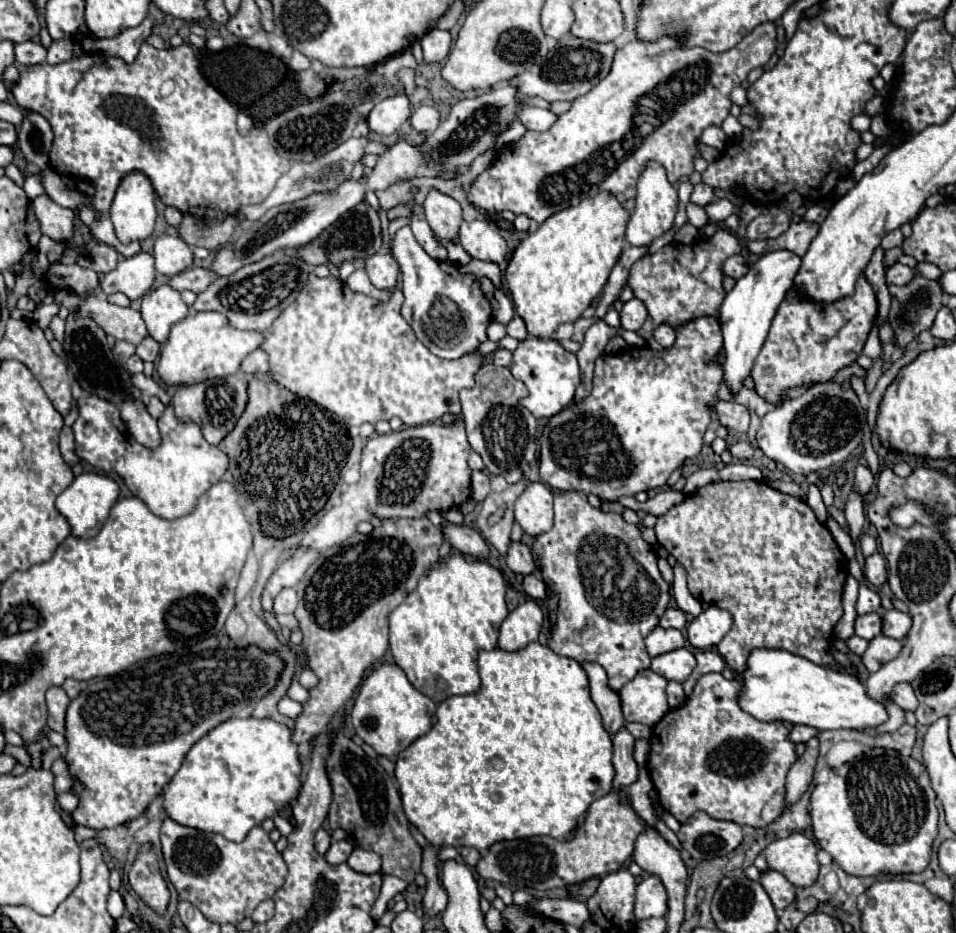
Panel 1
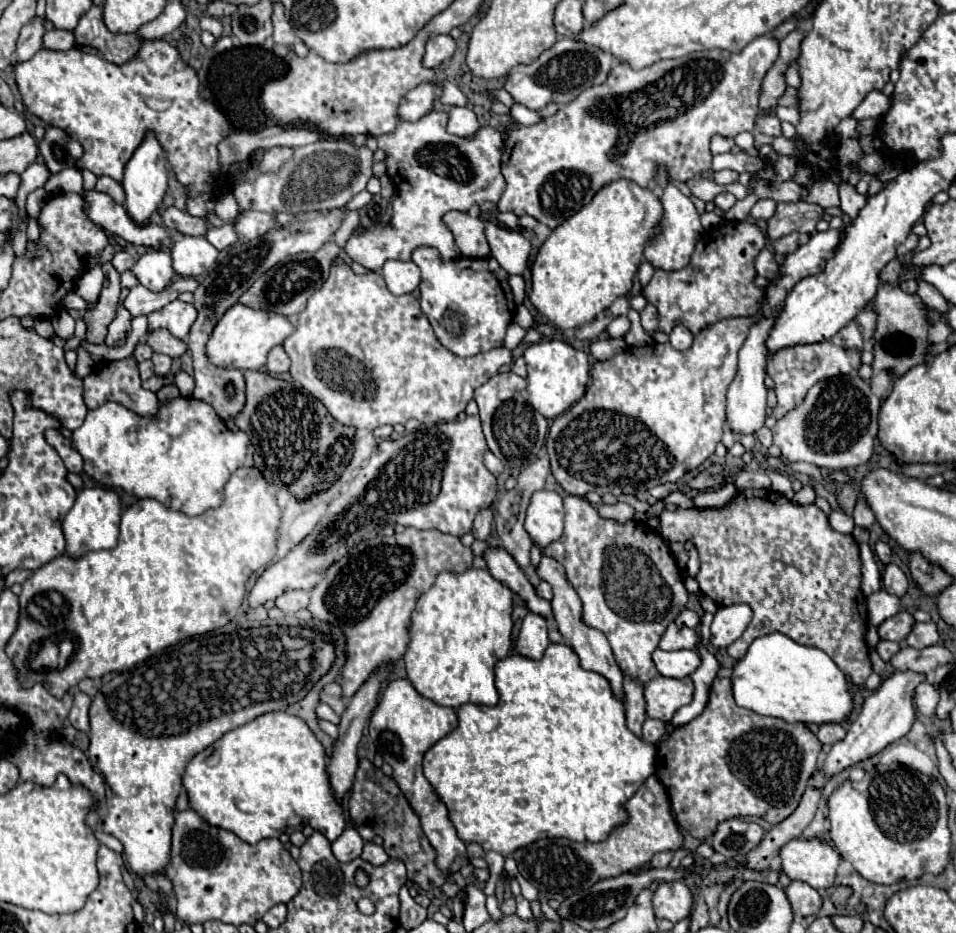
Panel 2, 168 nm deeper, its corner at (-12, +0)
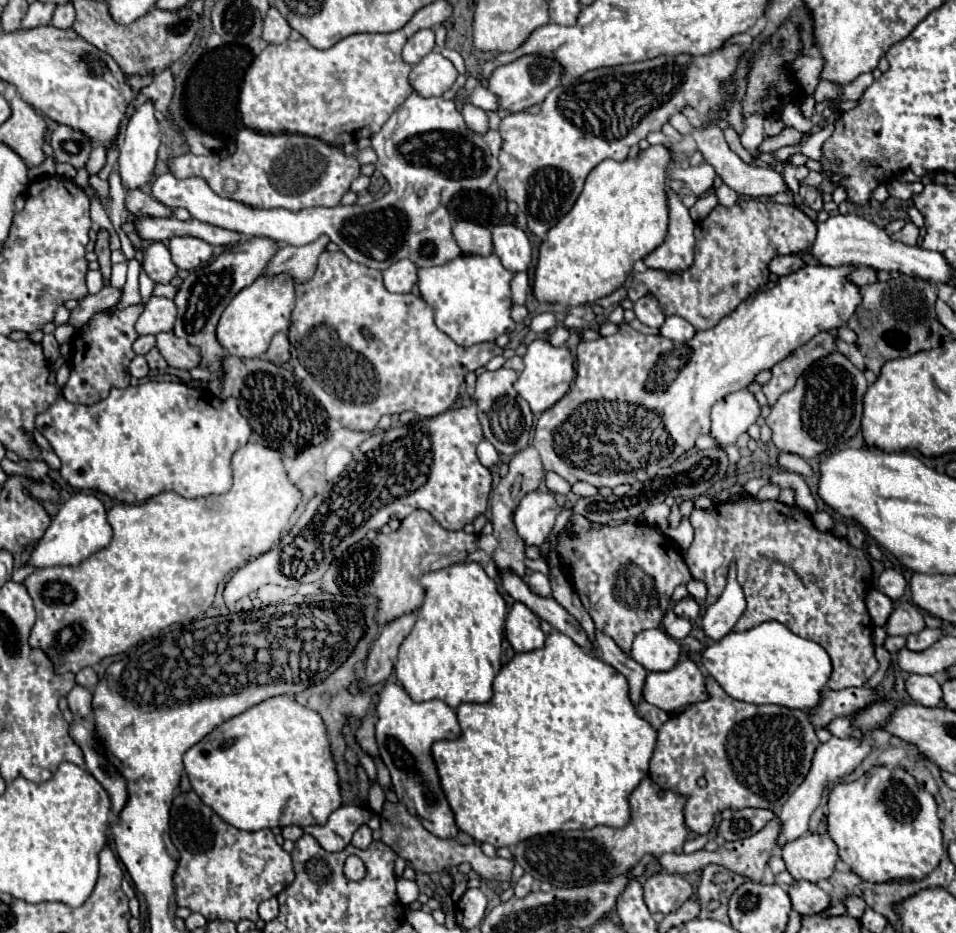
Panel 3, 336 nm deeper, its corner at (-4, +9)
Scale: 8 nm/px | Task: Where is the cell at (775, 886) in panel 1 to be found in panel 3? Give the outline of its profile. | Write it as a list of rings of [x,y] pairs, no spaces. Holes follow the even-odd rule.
[[[796,880],[794,884],[790,884],[788,896],[792,900],[792,908],[802,916],[818,914],[830,906],[828,894],[808,880]]]

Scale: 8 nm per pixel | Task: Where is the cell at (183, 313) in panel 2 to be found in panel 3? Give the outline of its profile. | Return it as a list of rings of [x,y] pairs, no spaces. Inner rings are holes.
[[[152,296],[148,304],[144,306],[142,316],[136,322],[138,334],[158,334],[158,332],[170,332],[174,328],[176,320],[176,304],[170,298]]]

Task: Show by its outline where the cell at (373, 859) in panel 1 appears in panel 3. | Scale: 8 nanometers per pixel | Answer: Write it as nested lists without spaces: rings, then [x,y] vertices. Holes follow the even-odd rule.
[[[364,824],[364,826],[360,826],[360,828],[354,832],[352,844],[354,844],[356,848],[368,848],[370,842],[372,842],[372,830]]]

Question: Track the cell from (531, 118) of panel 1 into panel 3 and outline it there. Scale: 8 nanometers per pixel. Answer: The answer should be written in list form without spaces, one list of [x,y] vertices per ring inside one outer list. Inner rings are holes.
[[[476,86],[474,92],[466,92],[464,88],[456,94],[456,106],[460,108],[464,102],[470,102],[482,110],[498,110],[500,108],[500,100],[496,100],[496,96],[492,96],[492,92],[488,92],[488,88],[484,86]]]

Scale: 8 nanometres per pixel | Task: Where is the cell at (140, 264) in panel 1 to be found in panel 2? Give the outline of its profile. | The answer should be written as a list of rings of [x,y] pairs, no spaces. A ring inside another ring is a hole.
[[[156,249],[148,251],[136,261],[136,265],[132,267],[132,273],[144,287],[158,293],[166,289],[174,279],[172,257],[168,251],[156,251]]]

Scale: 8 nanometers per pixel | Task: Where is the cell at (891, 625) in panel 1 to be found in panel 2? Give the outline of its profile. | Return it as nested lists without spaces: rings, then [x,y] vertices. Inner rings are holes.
[[[916,623],[912,633],[906,637],[906,645],[914,647],[914,649],[924,649],[930,647],[934,643],[938,643],[940,635],[934,623]]]

